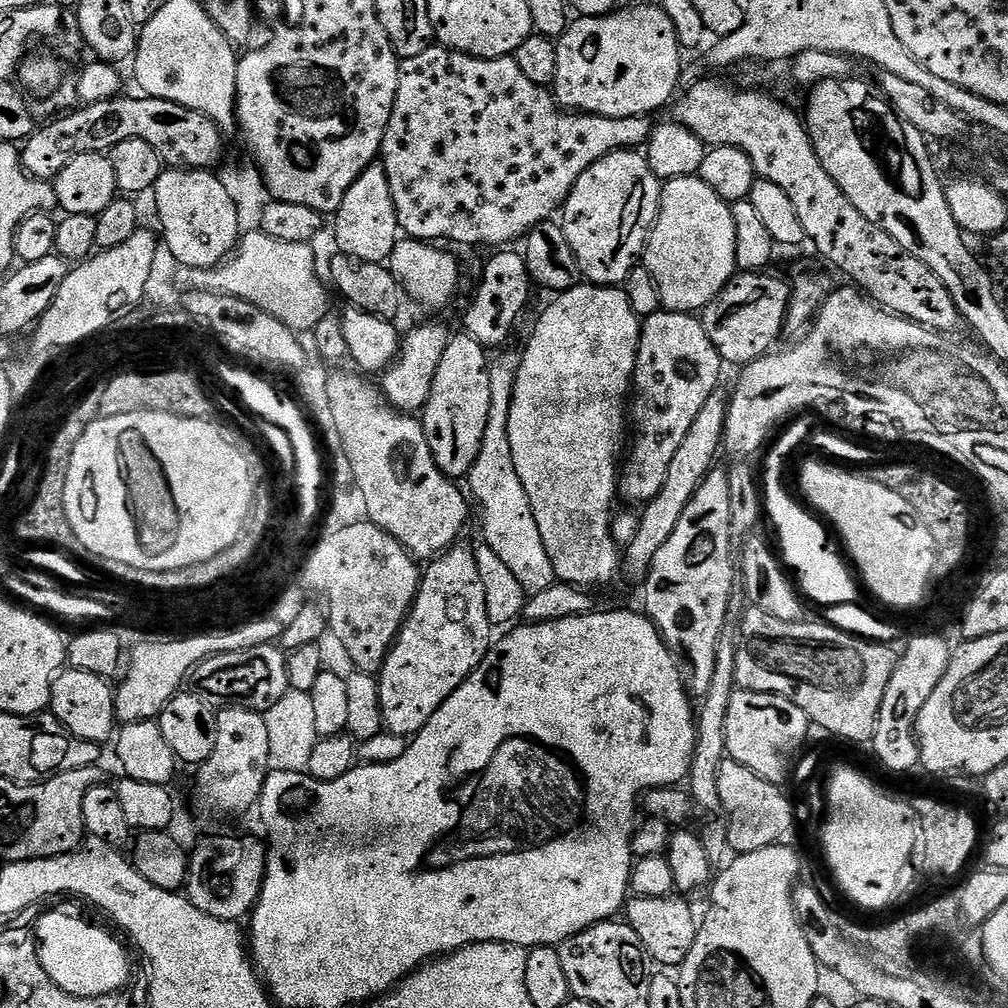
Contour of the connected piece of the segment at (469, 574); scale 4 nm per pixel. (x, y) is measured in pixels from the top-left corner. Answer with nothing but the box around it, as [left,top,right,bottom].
[378,546,494,738]

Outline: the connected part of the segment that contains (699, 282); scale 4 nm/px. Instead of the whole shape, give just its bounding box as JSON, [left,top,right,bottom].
[642,175,738,313]

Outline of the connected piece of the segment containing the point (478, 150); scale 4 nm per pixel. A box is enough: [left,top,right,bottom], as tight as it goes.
[380,46,654,246]

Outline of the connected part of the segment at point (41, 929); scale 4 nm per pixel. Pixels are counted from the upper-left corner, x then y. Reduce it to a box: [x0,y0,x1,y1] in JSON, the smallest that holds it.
[36,911,128,998]

